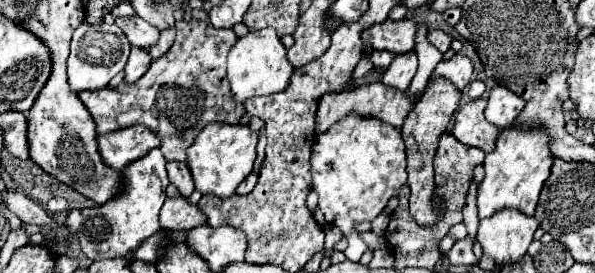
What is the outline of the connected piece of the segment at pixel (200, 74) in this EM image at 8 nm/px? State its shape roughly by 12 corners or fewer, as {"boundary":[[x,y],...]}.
{"boundary":[[176,21],[136,83],[78,91],[100,135],[142,123],[168,161],[212,121],[240,123],[226,59],[238,41]]}

